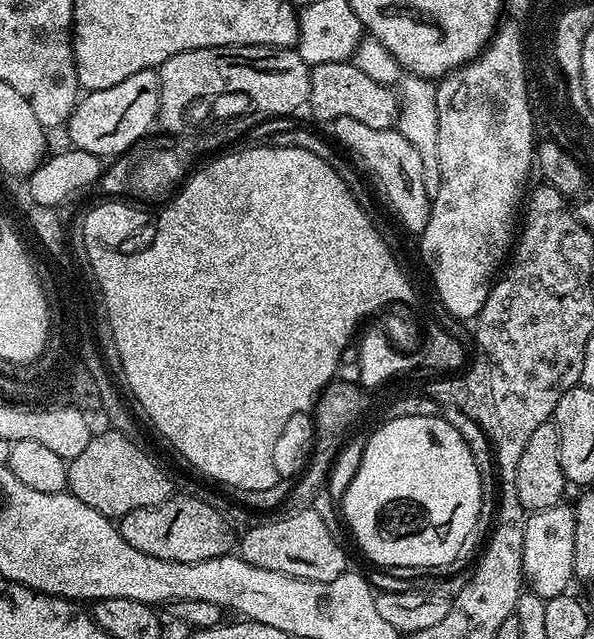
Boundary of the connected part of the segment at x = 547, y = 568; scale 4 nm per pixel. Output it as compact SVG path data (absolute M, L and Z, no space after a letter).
M560 502L540 512L530 513L525 522L525 548L521 550L523 559L523 579L530 591L544 600L562 596L573 584L573 524L575 510L570 503Z

